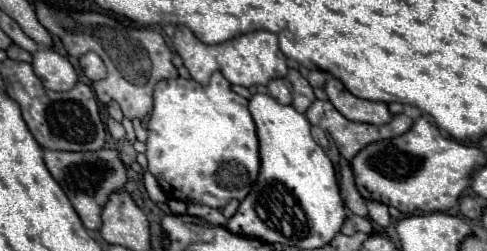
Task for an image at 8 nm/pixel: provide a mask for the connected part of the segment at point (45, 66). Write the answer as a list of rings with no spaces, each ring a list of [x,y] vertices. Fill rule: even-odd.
[[[40,48],[34,54],[32,68],[48,90],[64,92],[72,90],[72,86],[76,84],[76,70],[64,56],[60,56],[52,48]]]

